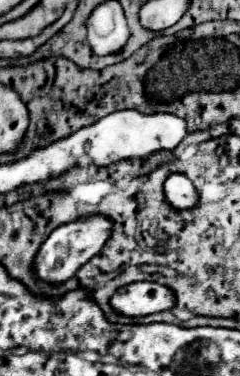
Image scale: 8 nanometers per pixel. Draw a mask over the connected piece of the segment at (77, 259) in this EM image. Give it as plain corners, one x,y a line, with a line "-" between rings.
102,213
88,215
82,219
76,219
72,223
60,225
50,233
50,237
42,243
38,255
36,255
36,265
34,265
34,277
46,281
46,283
62,283
70,279
86,261
90,261
110,239
112,235
114,221

